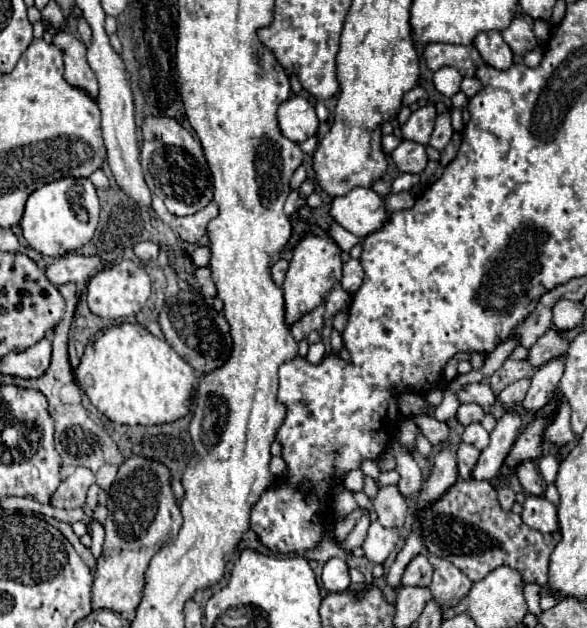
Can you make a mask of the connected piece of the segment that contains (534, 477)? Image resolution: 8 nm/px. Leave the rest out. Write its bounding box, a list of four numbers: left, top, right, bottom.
[515,462,545,496]

